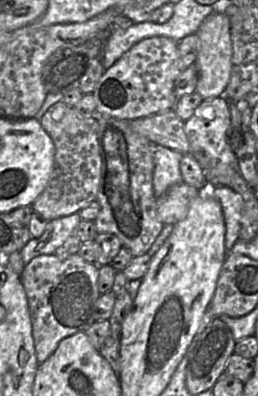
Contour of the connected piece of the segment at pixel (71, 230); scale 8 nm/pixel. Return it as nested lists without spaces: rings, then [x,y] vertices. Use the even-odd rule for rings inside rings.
[[[75,212],[48,221],[43,234],[38,238],[31,238],[20,250],[24,264],[38,255],[55,253],[56,249],[75,233],[81,220],[79,213]]]

